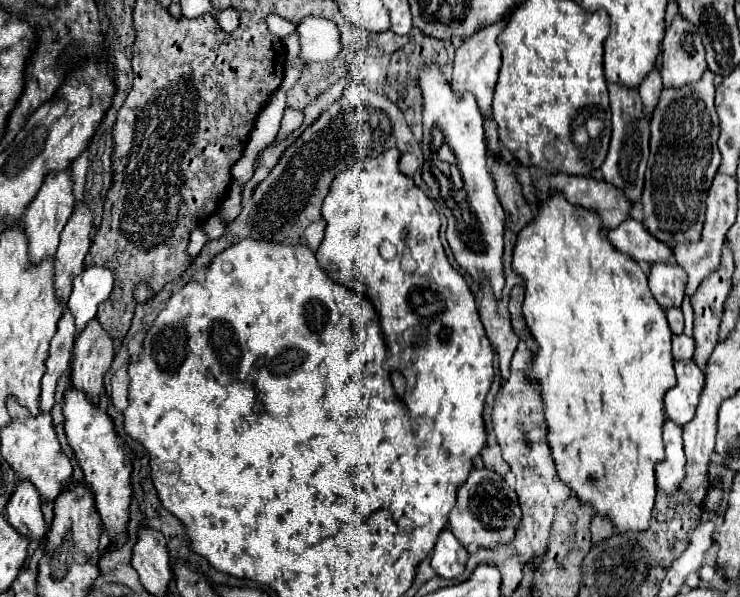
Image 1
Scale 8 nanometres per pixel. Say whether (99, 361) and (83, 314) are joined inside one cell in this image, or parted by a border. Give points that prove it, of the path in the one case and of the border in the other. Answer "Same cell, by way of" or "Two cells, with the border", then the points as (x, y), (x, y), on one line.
Two cells, with the border (78, 334), (84, 331), (84, 328), (88, 325), (88, 322), (91, 322), (93, 319), (95, 319)

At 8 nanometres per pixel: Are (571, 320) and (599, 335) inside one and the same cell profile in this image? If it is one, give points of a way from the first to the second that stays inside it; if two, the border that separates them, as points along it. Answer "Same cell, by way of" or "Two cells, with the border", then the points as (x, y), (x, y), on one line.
Same cell, by way of (586, 327)

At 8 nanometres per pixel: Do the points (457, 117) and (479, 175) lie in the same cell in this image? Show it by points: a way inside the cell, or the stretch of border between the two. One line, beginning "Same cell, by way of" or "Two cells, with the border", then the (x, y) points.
Same cell, by way of (467, 146)

